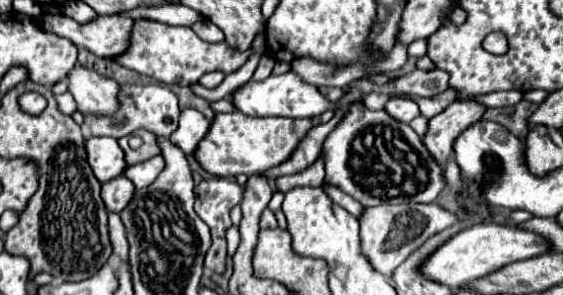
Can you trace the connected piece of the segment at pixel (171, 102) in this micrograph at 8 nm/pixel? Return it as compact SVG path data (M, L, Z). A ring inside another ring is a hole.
M119 84L119 112L111 116L83 116L83 128L87 136L111 136L123 138L135 130L149 130L155 136L171 136L179 126L177 96L161 84Z

